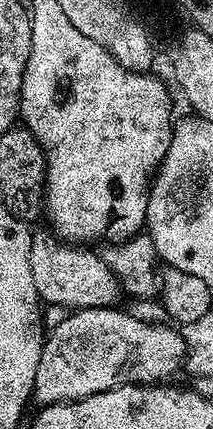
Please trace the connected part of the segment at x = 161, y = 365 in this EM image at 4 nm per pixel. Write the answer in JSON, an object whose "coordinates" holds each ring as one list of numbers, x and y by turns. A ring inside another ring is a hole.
{"coordinates":[[114,307,111,309,78,309,65,315,65,318,54,327,53,330,48,330,47,336,44,338,41,354,39,355,39,371,35,371,35,383,33,384,33,397,38,401,38,406,44,407,46,405,57,405,60,401,78,401,84,397,90,397,96,393,103,391,111,391,118,389,121,385,151,385,154,383,165,383,170,379,169,376,181,369,186,364,186,349,185,341,180,332,176,328,170,327,168,324,152,325,145,323,142,320,133,319,131,315,126,313,126,310,121,307]]}

